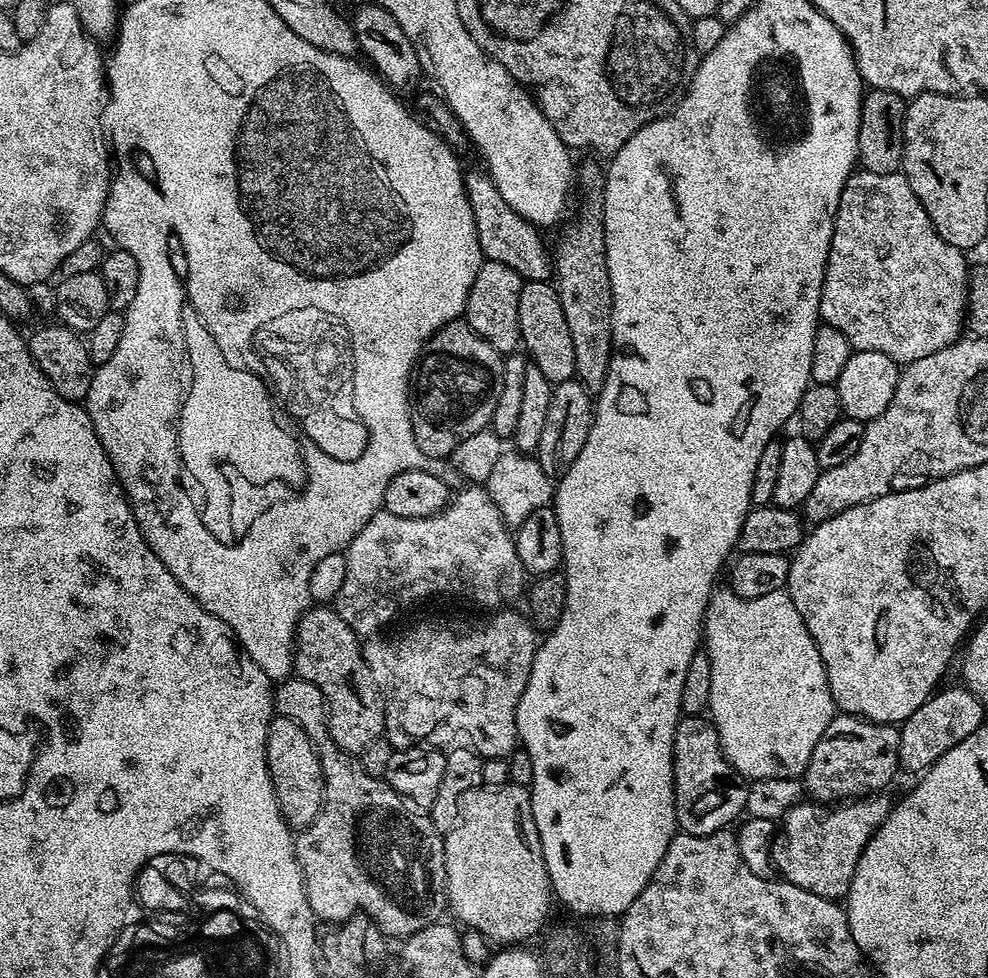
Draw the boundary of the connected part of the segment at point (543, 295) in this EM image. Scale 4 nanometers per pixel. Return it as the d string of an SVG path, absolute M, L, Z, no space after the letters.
M528 278L523 281L518 297L518 326L520 344L527 359L538 366L538 370L542 370L543 376L553 386L575 377L574 342L570 339L570 329L566 327L566 314L562 314L562 302L556 293L555 283L544 278Z

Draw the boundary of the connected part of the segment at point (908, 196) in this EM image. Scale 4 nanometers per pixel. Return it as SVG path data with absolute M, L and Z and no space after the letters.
M863 170L853 171L848 181L844 183L836 218L832 222L832 241L828 251L828 265L824 268L824 285L820 295L820 320L834 326L834 330L842 330L842 334L846 334L846 338L857 352L874 350L878 354L886 354L900 366L914 362L918 358L926 358L926 354L934 354L934 350L942 350L961 339L962 329L966 324L970 275L970 264L964 261L964 256L965 253L961 249L950 246L936 233L922 202L918 202L914 190L910 190L910 182L904 177L903 171L890 174L874 174Z

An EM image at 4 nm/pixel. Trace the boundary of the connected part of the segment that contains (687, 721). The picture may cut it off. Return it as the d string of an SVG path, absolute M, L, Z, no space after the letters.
M684 714L676 723L676 737L672 743L672 773L679 831L705 836L723 832L741 819L746 809L748 790L745 781L729 766L728 759L724 757L716 726L707 715Z

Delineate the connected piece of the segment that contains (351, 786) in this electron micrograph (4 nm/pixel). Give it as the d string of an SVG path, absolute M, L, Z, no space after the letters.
M289 678L283 682L277 683L274 688L274 708L279 715L292 719L294 722L300 724L302 730L310 737L313 746L319 752L321 766L324 768L324 802L321 806L321 810L319 814L317 814L316 820L313 821L311 827L301 831L294 840L296 858L300 861L300 867L304 874L304 883L308 890L308 901L312 907L313 914L321 921L336 920L332 922L340 922L353 914L361 912L363 915L371 918L389 938L396 938L396 936L400 936L399 938L407 938L415 934L418 929L437 923L437 921L443 917L440 915L443 914L444 908L446 912L449 903L448 887L444 884L446 882L446 870L444 869L444 837L434 825L432 825L431 819L429 819L425 813L424 816L420 813L423 811L413 810L409 807L404 797L398 795L383 779L368 776L355 763L347 764L347 762L344 761L347 760L345 753L337 748L332 740L332 735L328 732L324 695L318 690L318 686L314 686L310 682L299 678Z

